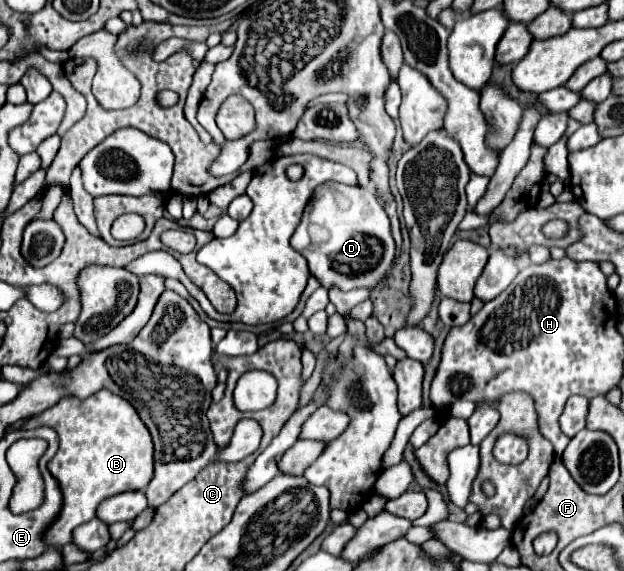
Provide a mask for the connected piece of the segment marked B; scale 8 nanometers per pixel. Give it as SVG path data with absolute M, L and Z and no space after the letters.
M98 390L86 400L64 396L58 404L34 416L24 428L48 426L56 430L60 448L48 462L50 474L58 480L62 508L54 522L44 530L44 544L60 550L72 542L76 526L92 520L100 502L126 490L142 490L152 480L152 438L138 412L124 398L110 390Z

